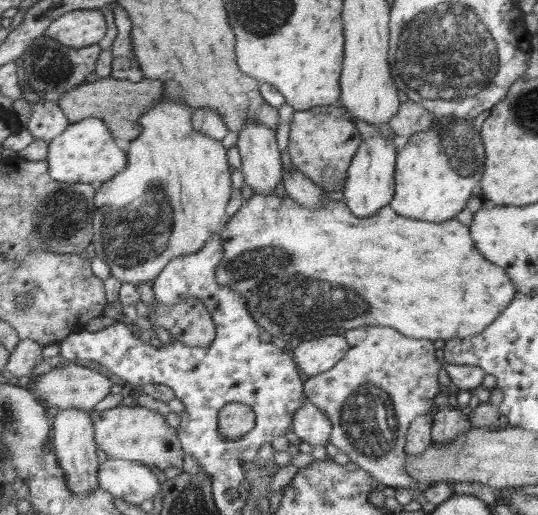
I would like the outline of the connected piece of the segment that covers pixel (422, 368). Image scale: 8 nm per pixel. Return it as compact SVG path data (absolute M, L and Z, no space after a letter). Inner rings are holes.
M383 326L353 328L344 331L343 337L349 346L344 356L330 370L303 379L306 400L329 420L328 443L346 454L350 462L365 470L377 483L417 489L417 481L403 469L406 463L403 447L409 422L416 416L430 414L436 406L432 399L440 392L436 373L441 365L434 356L435 346L432 341L410 338Z

